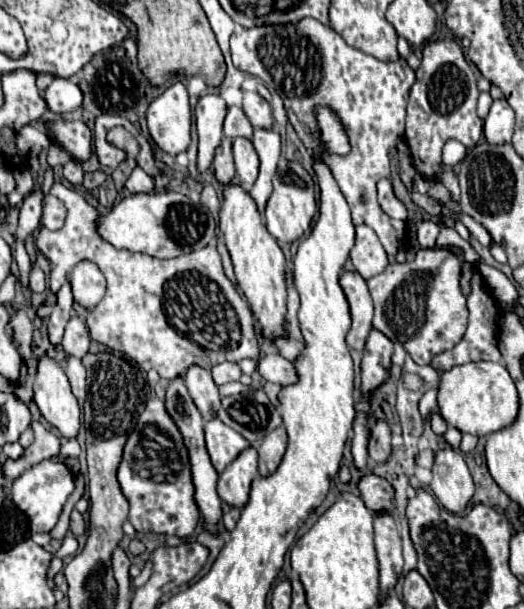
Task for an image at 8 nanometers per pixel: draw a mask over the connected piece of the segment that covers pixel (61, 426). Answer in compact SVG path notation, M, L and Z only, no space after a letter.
M43 355L39 359L35 377L35 403L41 415L53 427L57 427L63 437L77 437L81 425L81 409L71 391L63 365L51 355Z

